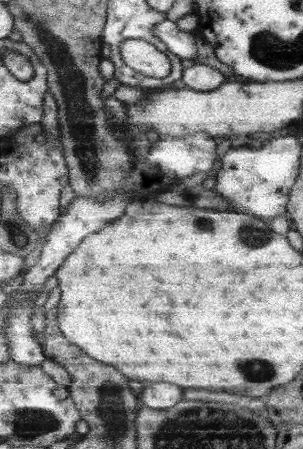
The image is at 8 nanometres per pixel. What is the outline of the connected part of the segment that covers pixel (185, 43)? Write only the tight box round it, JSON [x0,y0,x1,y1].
[156,21,199,59]

